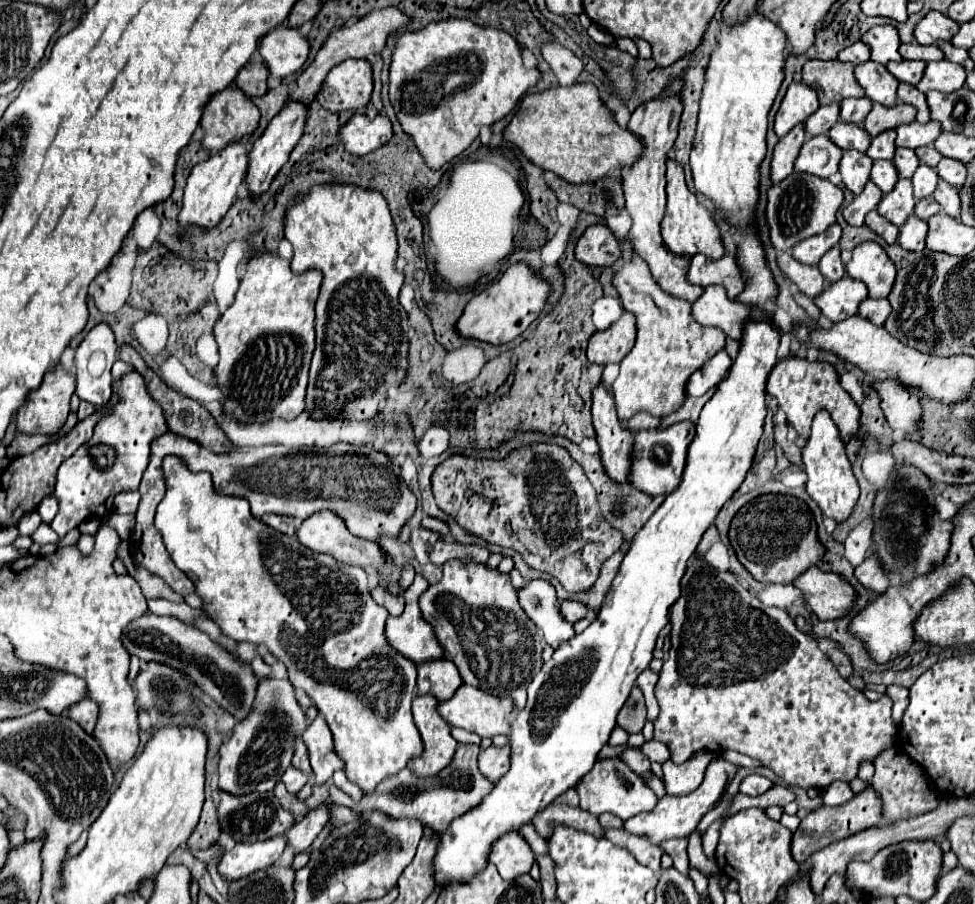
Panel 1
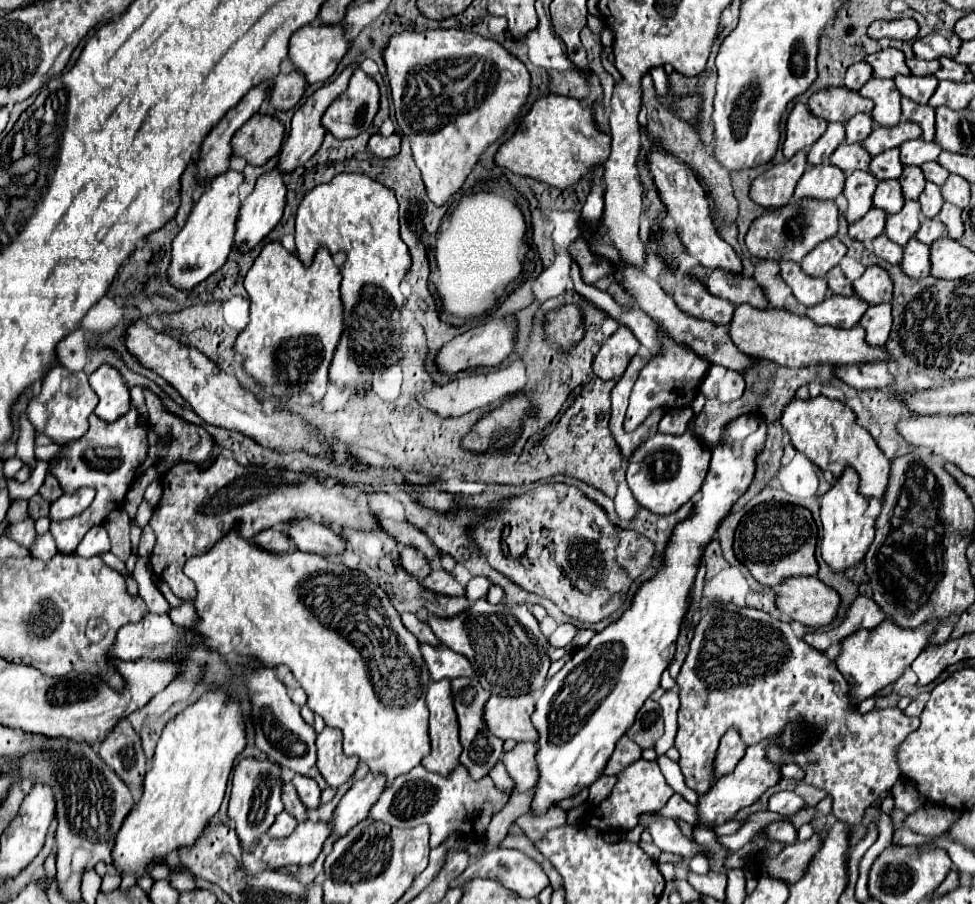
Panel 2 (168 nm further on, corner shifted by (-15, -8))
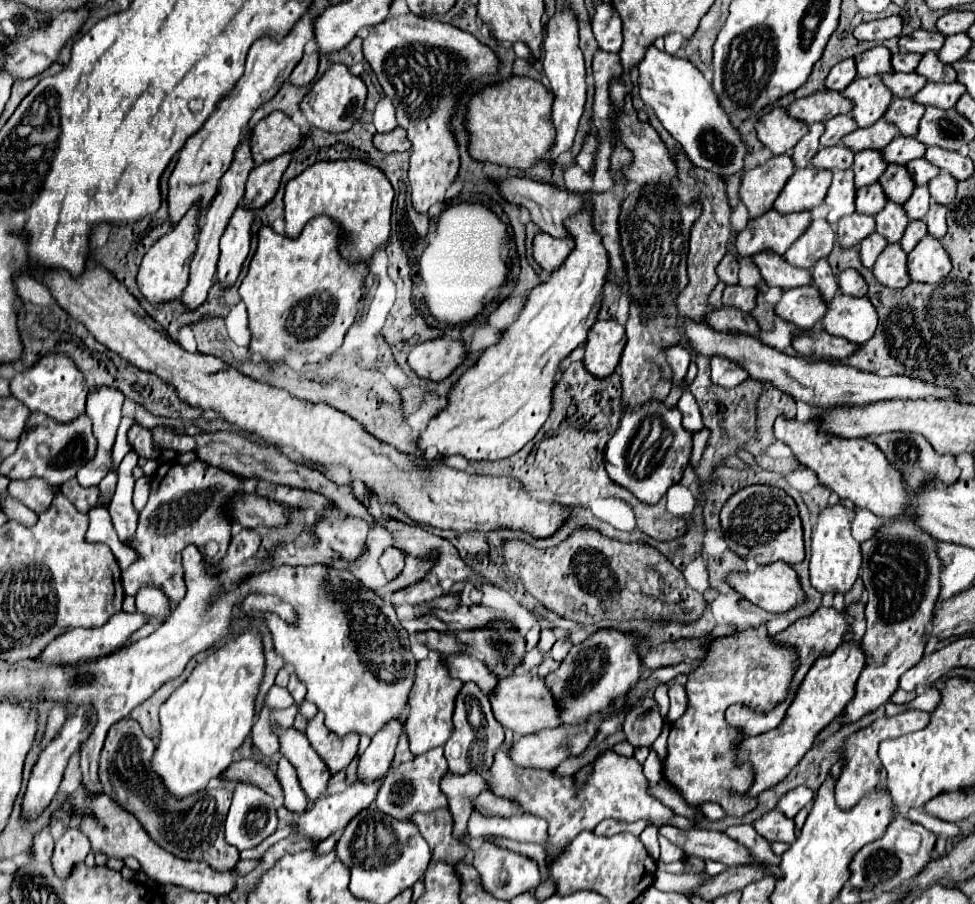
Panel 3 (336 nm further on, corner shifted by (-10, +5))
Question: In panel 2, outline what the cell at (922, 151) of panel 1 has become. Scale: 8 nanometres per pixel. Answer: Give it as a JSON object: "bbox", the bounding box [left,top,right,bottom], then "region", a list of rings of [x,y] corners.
{"bbox":[920,161,950,187],"region":[[[936,161],[934,163],[924,163],[924,165],[920,165],[920,169],[922,169],[922,175],[926,177],[926,181],[936,183],[938,187],[942,187],[946,177],[950,175],[946,169],[940,169],[940,165],[936,165]]]}

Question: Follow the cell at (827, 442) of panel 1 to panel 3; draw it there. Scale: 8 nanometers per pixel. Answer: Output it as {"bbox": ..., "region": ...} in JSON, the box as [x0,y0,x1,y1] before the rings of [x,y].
{"bbox":[811,504,861,594],"region":[[[845,504],[827,506],[821,510],[819,520],[813,528],[811,538],[811,584],[823,594],[845,594],[859,576],[861,568],[861,544],[851,536],[851,522],[855,518],[857,508],[847,508]]]}

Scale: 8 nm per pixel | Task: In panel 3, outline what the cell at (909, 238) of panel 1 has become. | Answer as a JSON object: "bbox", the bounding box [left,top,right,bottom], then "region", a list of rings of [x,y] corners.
{"bbox":[873,242,911,288],"region":[[[899,242],[889,244],[873,266],[875,278],[889,288],[905,288],[911,278],[907,278],[907,254],[899,248]]]}

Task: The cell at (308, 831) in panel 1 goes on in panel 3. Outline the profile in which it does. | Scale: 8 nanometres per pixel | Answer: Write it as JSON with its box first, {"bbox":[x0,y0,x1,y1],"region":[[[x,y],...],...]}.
{"bbox":[357,722,401,782],"region":[[[389,722],[383,730],[379,730],[377,736],[373,736],[369,748],[359,758],[357,780],[375,782],[387,774],[387,770],[391,768],[391,760],[393,760],[399,734],[401,734],[401,724]]]}

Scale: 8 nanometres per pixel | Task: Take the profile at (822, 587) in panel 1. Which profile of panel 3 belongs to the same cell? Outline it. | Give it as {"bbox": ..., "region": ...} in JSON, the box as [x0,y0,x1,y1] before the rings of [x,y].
{"bbox":[729,560,805,612],"region":[[[783,560],[759,566],[755,572],[731,574],[729,584],[767,612],[787,612],[805,602],[799,576]]]}

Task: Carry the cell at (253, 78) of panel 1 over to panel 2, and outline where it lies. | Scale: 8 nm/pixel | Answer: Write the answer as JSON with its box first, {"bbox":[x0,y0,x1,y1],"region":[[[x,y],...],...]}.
{"bbox":[268,69,308,111],"region":[[[292,69],[290,73],[280,73],[274,79],[268,103],[274,109],[288,111],[294,105],[298,105],[298,101],[302,99],[306,87],[308,87],[308,81],[306,81],[304,73],[300,73],[300,69]]]}

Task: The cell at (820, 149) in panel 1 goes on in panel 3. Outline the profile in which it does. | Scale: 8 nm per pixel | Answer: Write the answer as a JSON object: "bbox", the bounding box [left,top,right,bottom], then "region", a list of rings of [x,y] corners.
{"bbox":[773,166,831,212],"region":[[[807,166],[795,170],[775,200],[773,208],[779,212],[801,212],[819,206],[825,200],[827,188],[831,186],[831,172]]]}

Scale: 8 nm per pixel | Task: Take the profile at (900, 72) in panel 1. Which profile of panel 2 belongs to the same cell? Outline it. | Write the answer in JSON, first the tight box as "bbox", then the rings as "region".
{"bbox":[894,75,938,105],"region":[[[906,75],[906,77],[896,77],[894,83],[896,83],[896,89],[900,91],[902,97],[908,97],[908,99],[924,105],[932,97],[932,93],[938,85],[938,79],[934,75],[928,75],[928,77]]]}

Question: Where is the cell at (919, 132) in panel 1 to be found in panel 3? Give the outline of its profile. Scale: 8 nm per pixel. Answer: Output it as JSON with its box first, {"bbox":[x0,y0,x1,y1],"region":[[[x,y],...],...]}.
{"bbox":[883,136,927,164],"region":[[[897,136],[895,140],[891,140],[891,144],[887,144],[887,148],[883,148],[883,156],[887,162],[907,164],[913,158],[925,156],[925,150],[927,150],[927,146],[919,144],[919,140],[915,140],[915,138]]]}

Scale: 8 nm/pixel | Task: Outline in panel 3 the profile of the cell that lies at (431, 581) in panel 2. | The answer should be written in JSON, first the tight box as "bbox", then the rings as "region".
{"bbox":[391,578,445,604],"region":[[[427,578],[419,580],[419,584],[413,584],[411,588],[403,588],[399,592],[391,594],[391,604],[423,604],[437,596],[443,596],[445,588],[441,584],[431,584]]]}

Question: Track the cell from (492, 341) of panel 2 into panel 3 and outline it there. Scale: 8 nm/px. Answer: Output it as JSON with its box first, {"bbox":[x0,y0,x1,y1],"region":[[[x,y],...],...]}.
{"bbox":[409,338,467,380],"region":[[[435,338],[423,344],[417,344],[409,354],[411,370],[429,380],[447,378],[457,366],[461,366],[467,358],[467,346],[463,340],[453,338]]]}

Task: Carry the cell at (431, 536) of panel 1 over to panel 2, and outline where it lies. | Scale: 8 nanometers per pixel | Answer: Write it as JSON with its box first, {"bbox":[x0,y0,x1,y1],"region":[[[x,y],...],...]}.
{"bbox":[400,549,430,581],"region":[[[400,549],[400,567],[418,581],[422,581],[430,573],[428,565],[424,565],[424,561],[420,561],[420,557],[412,553],[412,549]]]}

